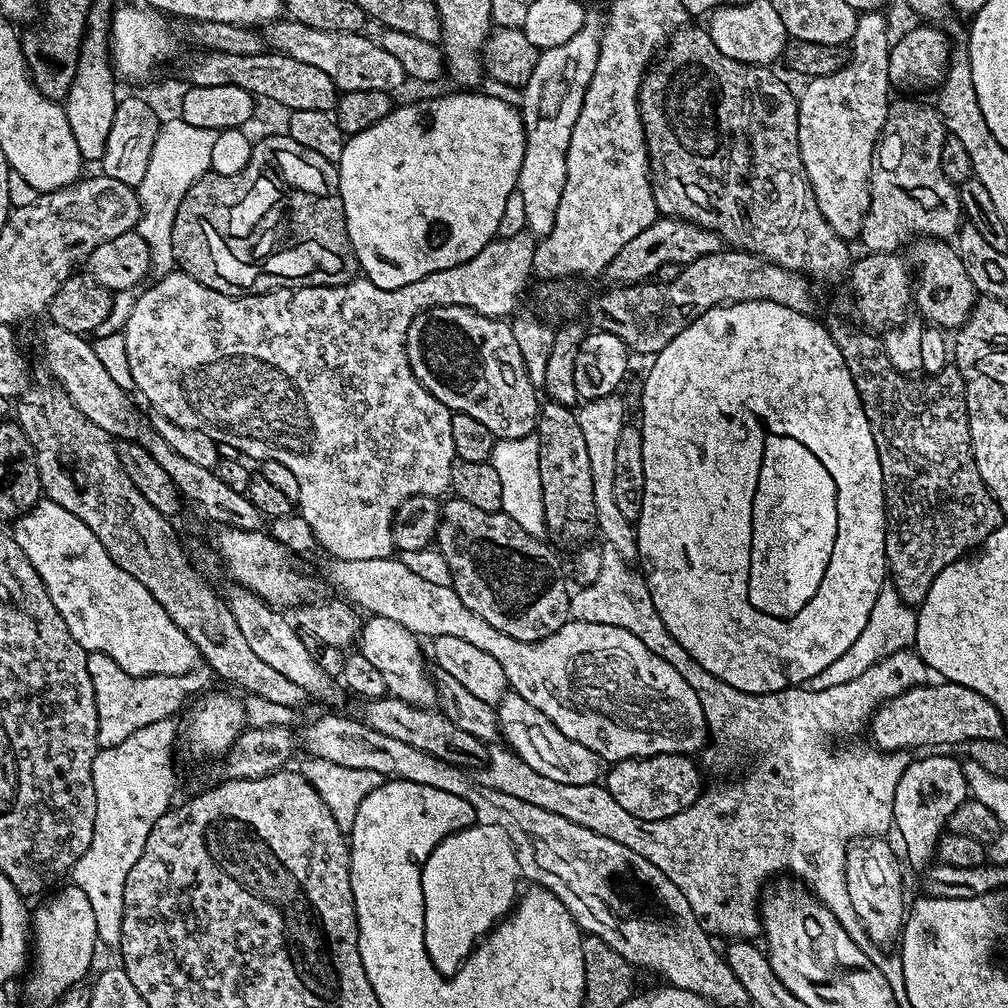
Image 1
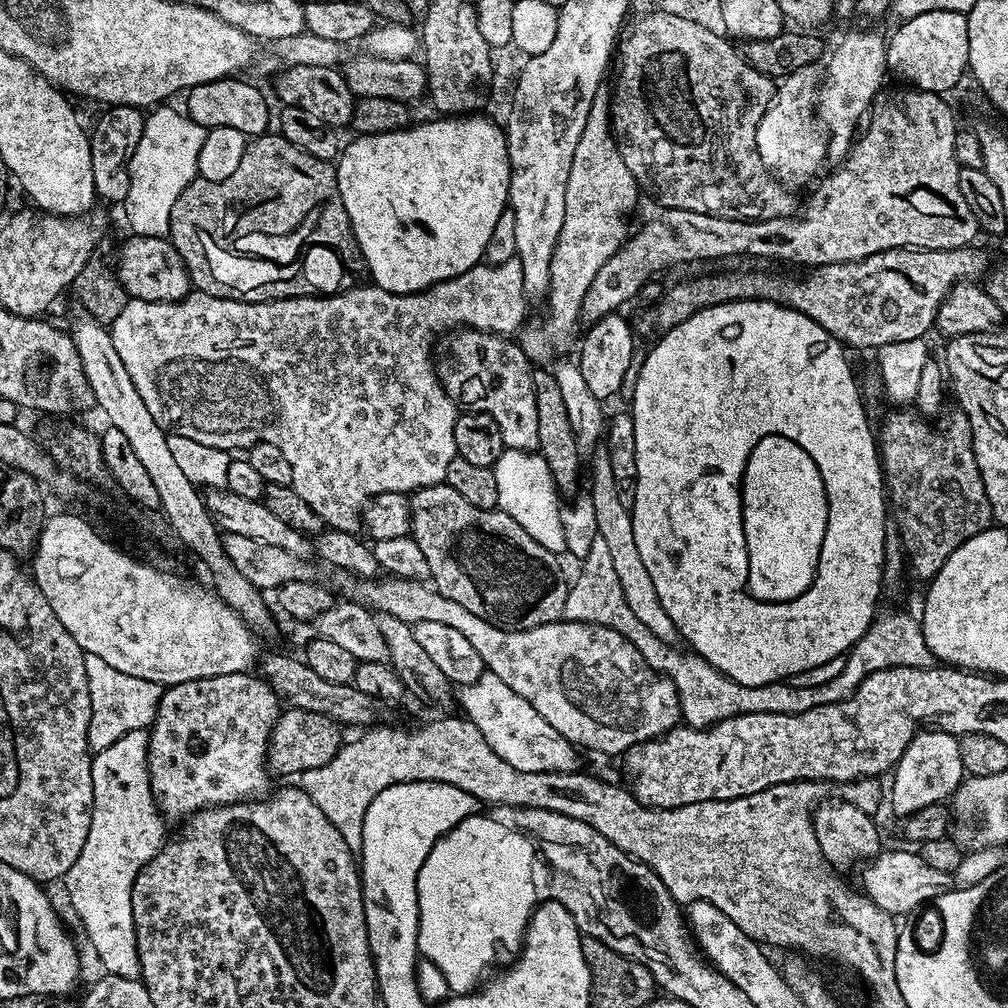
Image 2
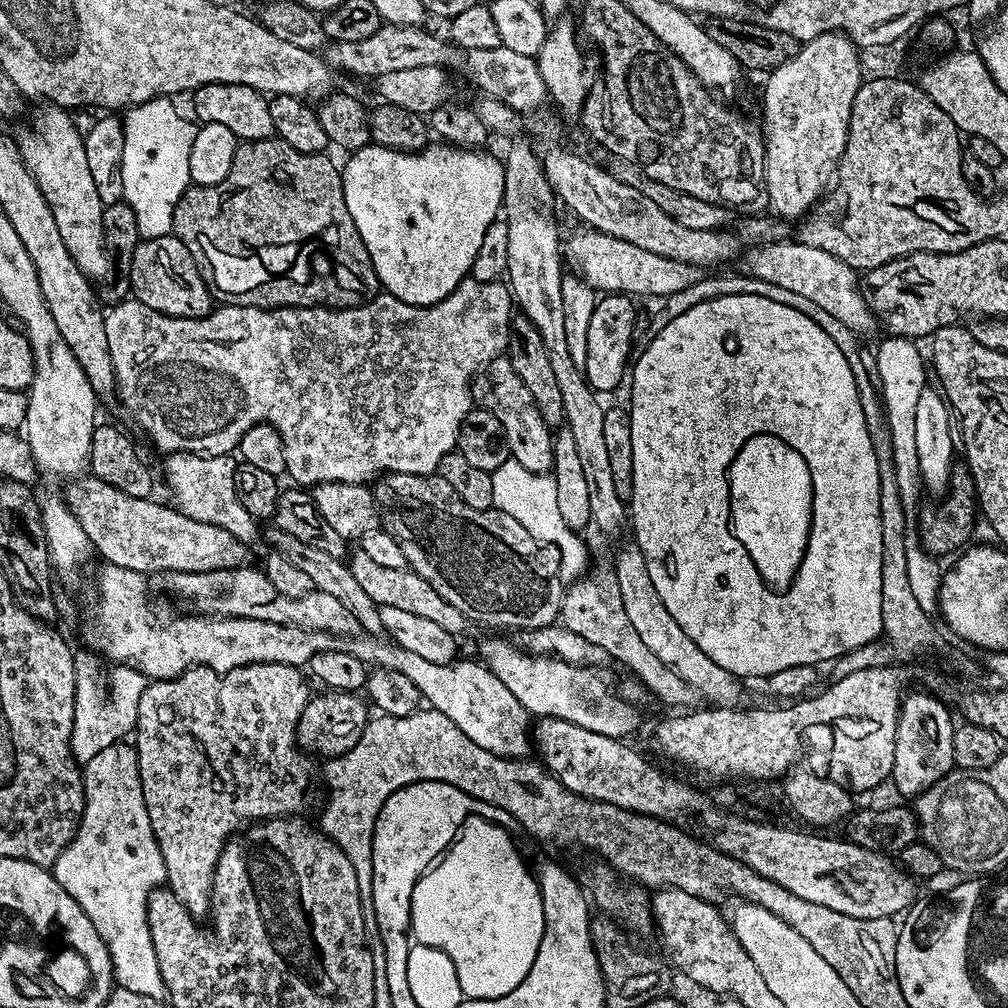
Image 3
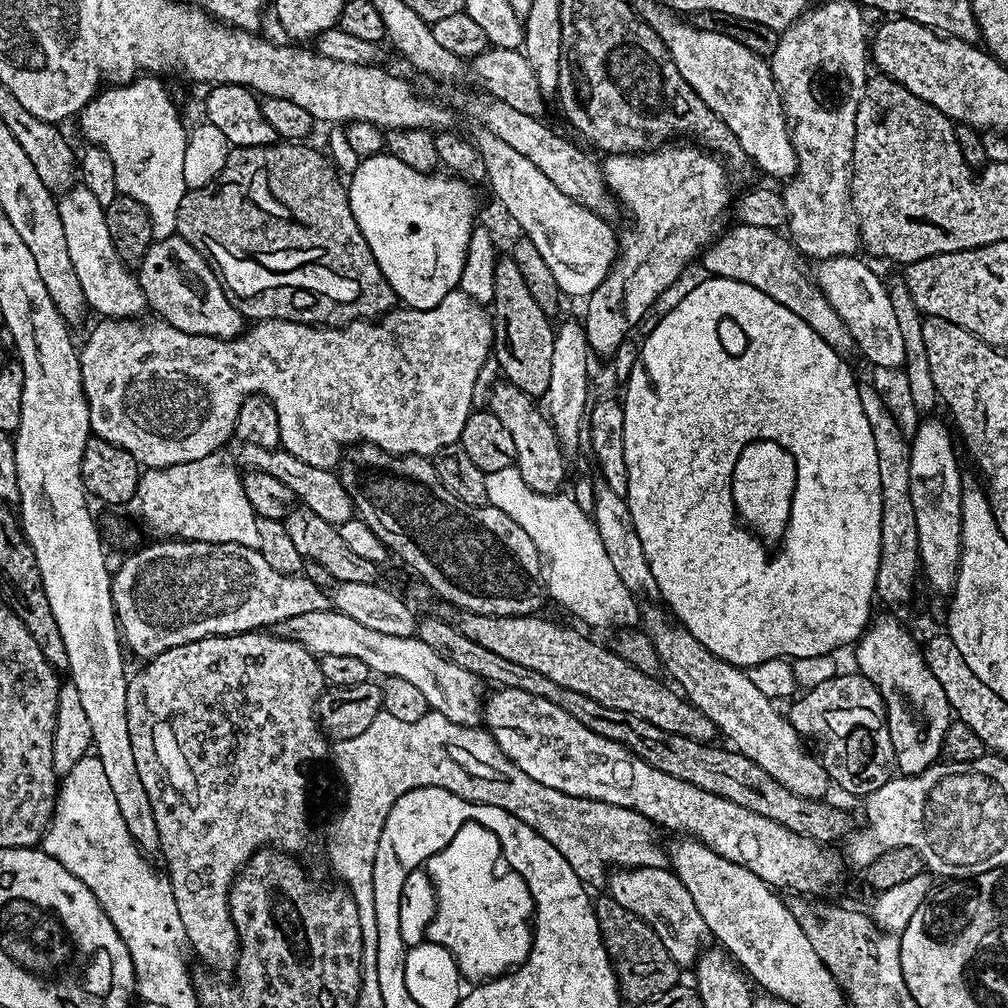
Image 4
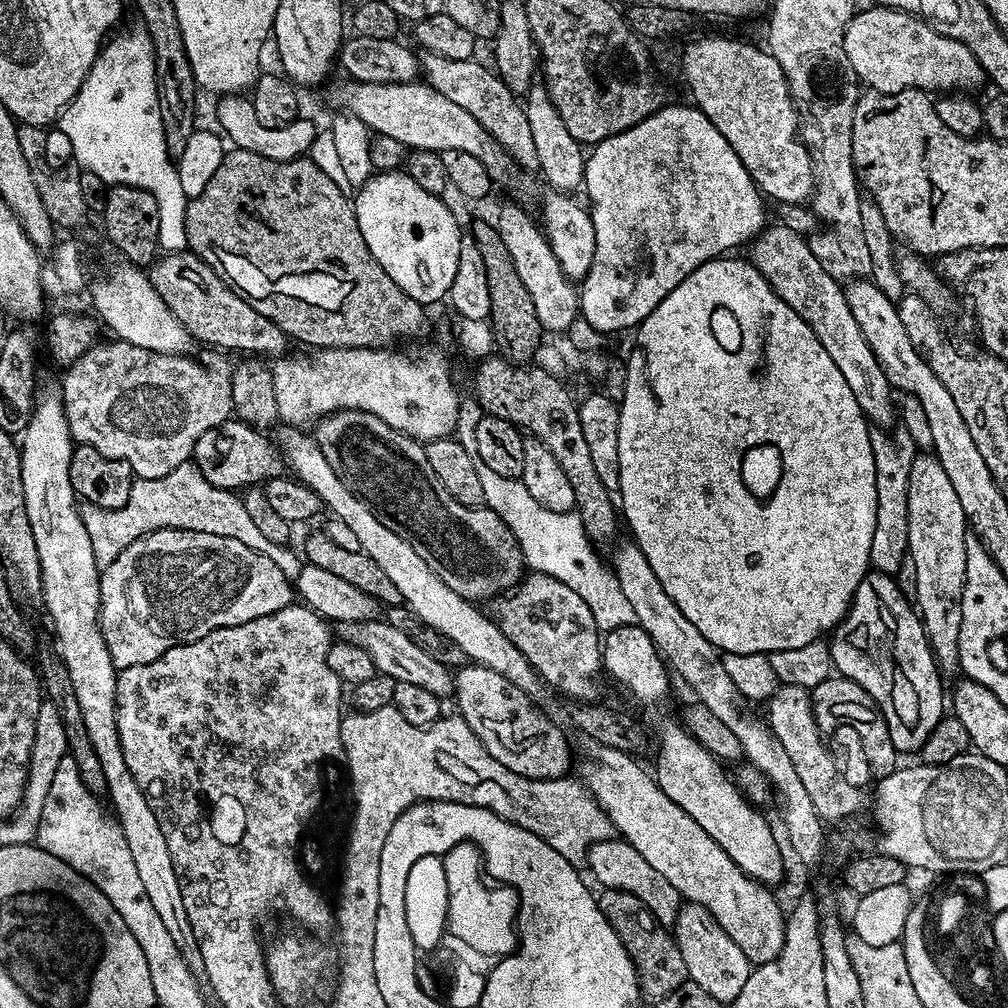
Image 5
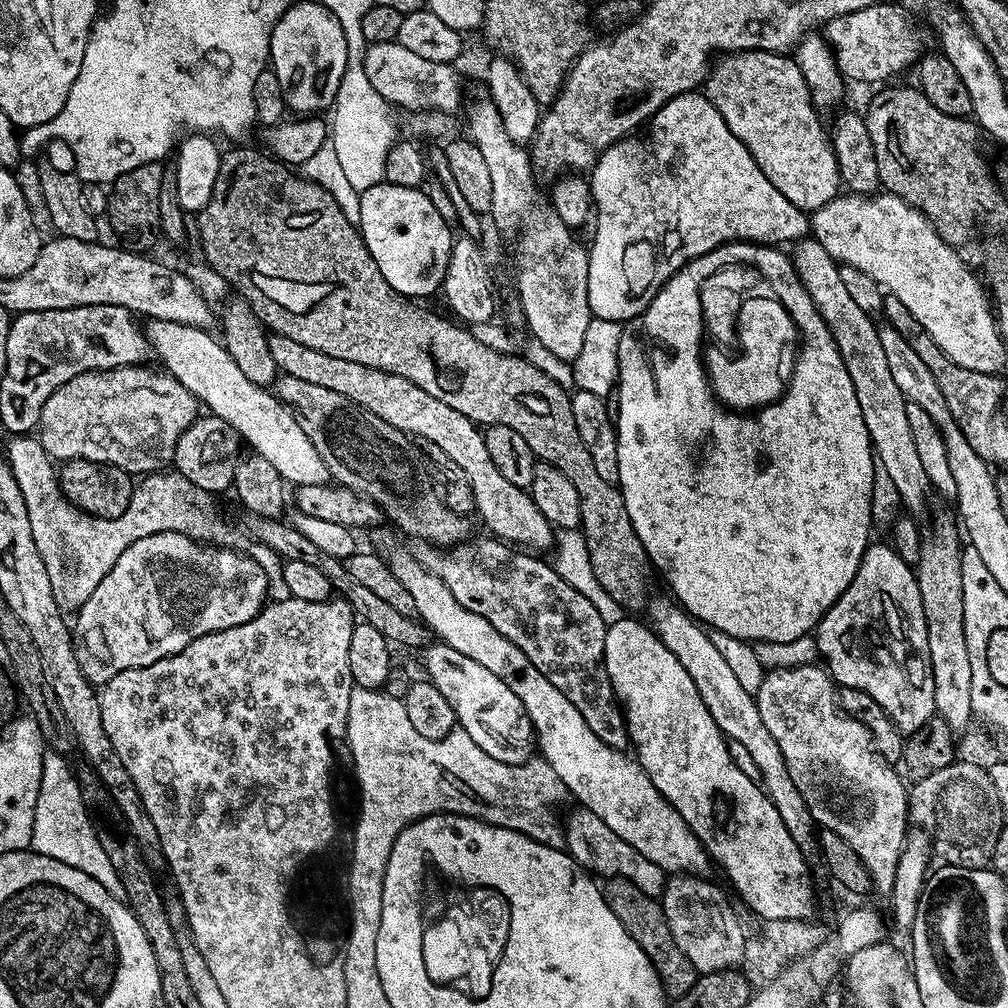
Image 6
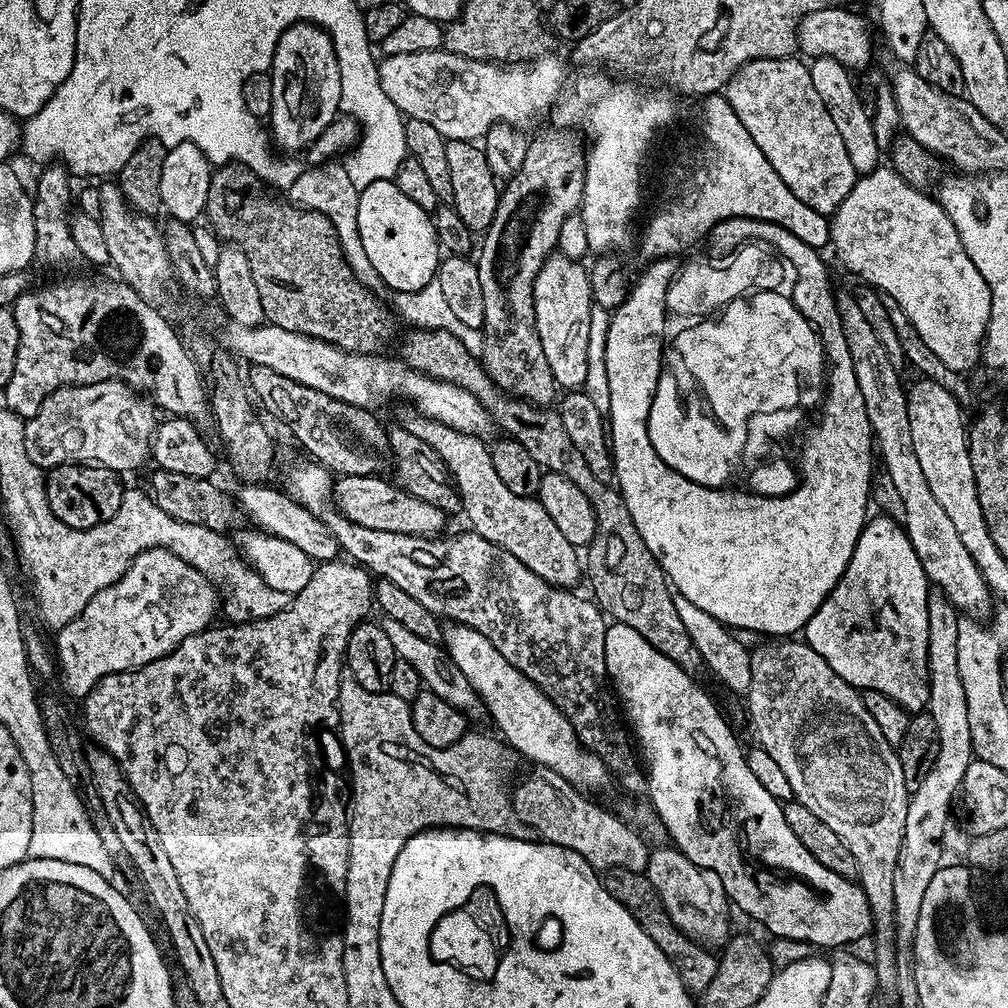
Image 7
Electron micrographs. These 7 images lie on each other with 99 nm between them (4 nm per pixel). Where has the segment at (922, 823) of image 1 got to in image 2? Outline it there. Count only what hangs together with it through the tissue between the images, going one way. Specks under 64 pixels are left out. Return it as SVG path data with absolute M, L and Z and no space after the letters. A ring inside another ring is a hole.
M939 730L917 732L891 776L892 808L897 817L910 816L931 804L944 804L966 778L959 739Z

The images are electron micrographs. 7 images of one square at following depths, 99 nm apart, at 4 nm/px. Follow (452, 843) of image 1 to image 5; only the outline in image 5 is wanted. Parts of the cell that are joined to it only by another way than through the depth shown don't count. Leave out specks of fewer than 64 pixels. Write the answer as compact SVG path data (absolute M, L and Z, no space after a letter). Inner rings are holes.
M470 842L459 843L443 856L446 885L448 886L447 931L470 949L503 958L515 951L516 915L519 912L519 896L507 884L488 888L482 882L483 857L480 849Z

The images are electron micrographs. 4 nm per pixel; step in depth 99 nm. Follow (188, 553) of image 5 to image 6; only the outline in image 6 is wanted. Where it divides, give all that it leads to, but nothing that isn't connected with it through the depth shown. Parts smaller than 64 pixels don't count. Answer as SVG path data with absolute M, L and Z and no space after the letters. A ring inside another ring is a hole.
M177 532L150 534L149 536L138 538L138 542L134 542L130 546L126 546L126 550L122 550L122 554L114 562L110 574L106 574L106 578L102 578L102 582L98 582L98 586L94 586L90 598L86 598L86 602L80 605L75 613L75 616L77 616L76 624L74 620L74 636L79 644L76 650L76 657L82 666L82 674L85 678L93 686L102 686L110 678L114 678L114 674L118 674L122 670L150 666L162 658L182 651L194 638L202 638L211 632L226 630L230 626L242 626L242 622L250 622L250 618L254 618L259 614L261 608L264 607L269 599L267 574L260 569L259 559L252 557L251 560L250 557L243 556L242 553L235 552L234 549L235 547L232 546L217 546L211 542L197 542L191 536L178 534Z

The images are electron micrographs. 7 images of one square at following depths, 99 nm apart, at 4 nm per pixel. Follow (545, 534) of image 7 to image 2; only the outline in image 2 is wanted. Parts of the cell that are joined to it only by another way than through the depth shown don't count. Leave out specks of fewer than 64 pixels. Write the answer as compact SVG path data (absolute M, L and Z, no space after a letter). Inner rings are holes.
M129 235L129 240L124 245L119 245L118 259L114 267L116 275L120 277L122 286L133 300L146 302L170 302L183 300L194 285L178 250L171 240L163 236L138 236Z

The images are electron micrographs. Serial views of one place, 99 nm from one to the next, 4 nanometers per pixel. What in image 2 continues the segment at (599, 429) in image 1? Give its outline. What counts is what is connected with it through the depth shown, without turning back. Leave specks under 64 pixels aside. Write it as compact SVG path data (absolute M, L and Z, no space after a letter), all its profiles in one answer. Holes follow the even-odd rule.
M596 450L591 453L592 459L592 489L590 495L594 502L594 518L598 518L598 530L596 535L602 537L606 542L606 546L610 549L610 558L614 565L615 572L618 573L618 583L622 586L622 594L626 606L630 606L630 610L634 610L638 620L642 622L650 634L654 634L657 641L676 640L678 633L674 622L670 622L670 614L666 614L666 610L662 610L662 602L658 602L658 590L654 590L654 581L650 579L650 574L646 574L646 566L642 562L642 554L638 551L638 542L634 542L634 526L632 525L632 514L629 508L622 506L622 498L618 498L618 486L614 482L614 470L610 470L610 458L607 451Z

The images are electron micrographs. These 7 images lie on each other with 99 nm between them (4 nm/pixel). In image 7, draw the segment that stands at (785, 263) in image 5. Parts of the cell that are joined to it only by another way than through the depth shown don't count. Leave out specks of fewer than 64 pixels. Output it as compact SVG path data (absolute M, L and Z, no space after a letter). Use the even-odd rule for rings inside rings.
M837 295L836 305L842 316L842 330L846 330L846 346L850 346L850 358L854 358L854 375L858 378L858 387L866 402L866 418L870 418L878 460L879 463L880 460L884 463L882 472L894 482L895 489L902 498L906 510L902 527L914 546L914 554L918 554L918 562L922 562L922 570L928 575L929 581L944 593L957 610L968 618L984 618L980 616L988 616L990 612L988 584L982 578L974 558L970 558L970 550L962 546L962 538L958 538L950 517L934 499L930 485L922 474L918 453L914 451L914 438L910 438L908 397L905 385L900 385L901 373L890 362L886 346L878 342L878 334L874 334L870 322L866 322L862 310L858 310L855 295Z

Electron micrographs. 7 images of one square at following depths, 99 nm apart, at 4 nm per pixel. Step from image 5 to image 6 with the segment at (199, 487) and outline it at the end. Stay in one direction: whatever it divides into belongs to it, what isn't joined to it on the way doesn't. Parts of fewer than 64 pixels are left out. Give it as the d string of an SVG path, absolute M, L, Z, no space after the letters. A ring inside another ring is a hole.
M16 434L9 440L12 441L6 449L8 465L14 474L14 482L18 482L22 499L26 502L26 514L30 514L30 534L34 534L34 542L38 546L38 554L42 554L42 562L46 562L46 570L50 574L50 586L54 586L54 598L65 610L79 609L80 605L86 602L86 598L90 598L94 586L98 586L98 582L102 582L102 578L110 574L122 550L126 550L126 546L138 542L138 538L143 536L159 532L177 532L191 536L197 542L211 542L217 546L228 546L233 543L232 528L212 509L212 504L208 501L211 500L209 493L195 488L175 470L160 470L155 474L145 475L141 479L144 481L141 484L139 481L133 487L130 506L126 506L123 514L113 520L101 520L69 504L68 499L60 490L54 461L46 454L46 450L35 435Z

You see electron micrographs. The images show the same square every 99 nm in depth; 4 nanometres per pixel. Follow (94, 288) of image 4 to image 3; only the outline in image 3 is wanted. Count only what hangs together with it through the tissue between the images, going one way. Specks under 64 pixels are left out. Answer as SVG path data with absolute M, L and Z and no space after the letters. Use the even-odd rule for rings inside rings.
M55 106L41 108L44 109L36 120L36 132L28 128L18 136L20 153L34 182L38 182L38 190L42 190L50 206L50 214L54 214L54 223L62 233L62 242L66 242L66 250L70 250L70 258L74 258L78 270L82 270L84 276L96 282L103 281L110 271L109 249L104 244L103 228L103 212L106 205L102 202L102 198L98 198L98 189L94 187L94 178L90 175L90 166L86 162L84 137L81 129L76 129L76 124L72 121L73 113L69 109Z

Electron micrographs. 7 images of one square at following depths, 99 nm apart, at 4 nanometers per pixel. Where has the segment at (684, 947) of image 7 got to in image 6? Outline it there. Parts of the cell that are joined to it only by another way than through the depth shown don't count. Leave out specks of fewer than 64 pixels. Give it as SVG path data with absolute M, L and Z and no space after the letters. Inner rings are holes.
M621 876L607 877L603 881L602 891L606 906L614 910L614 918L618 918L618 922L626 926L626 934L630 934L630 938L634 938L634 942L638 942L638 946L646 950L646 958L650 958L654 970L658 970L658 978L665 993L672 998L685 996L696 985L698 973L690 958L682 954L678 942L674 942L674 934L670 934L661 901L655 896L647 896L645 892L638 890L638 886L634 886L634 882Z

